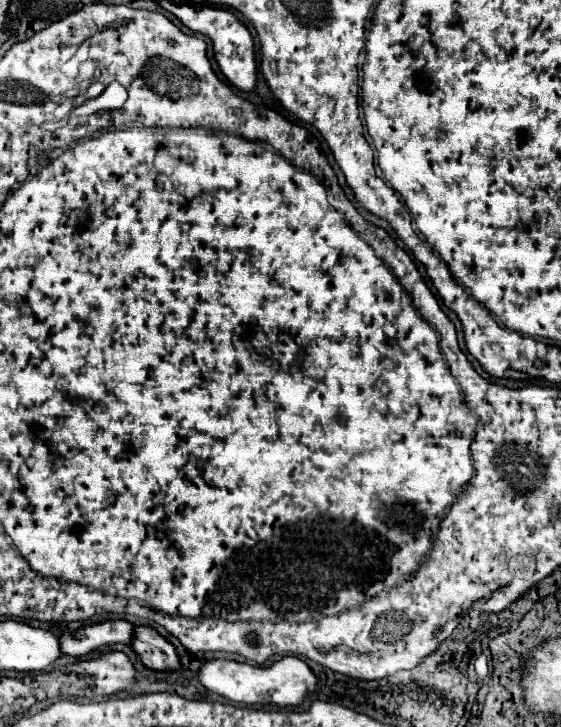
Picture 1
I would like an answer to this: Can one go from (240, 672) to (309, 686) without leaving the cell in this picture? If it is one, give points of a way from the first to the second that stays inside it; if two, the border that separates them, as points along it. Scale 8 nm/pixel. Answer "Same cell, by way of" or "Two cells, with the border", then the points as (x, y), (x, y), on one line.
Same cell, by way of (309, 680)

